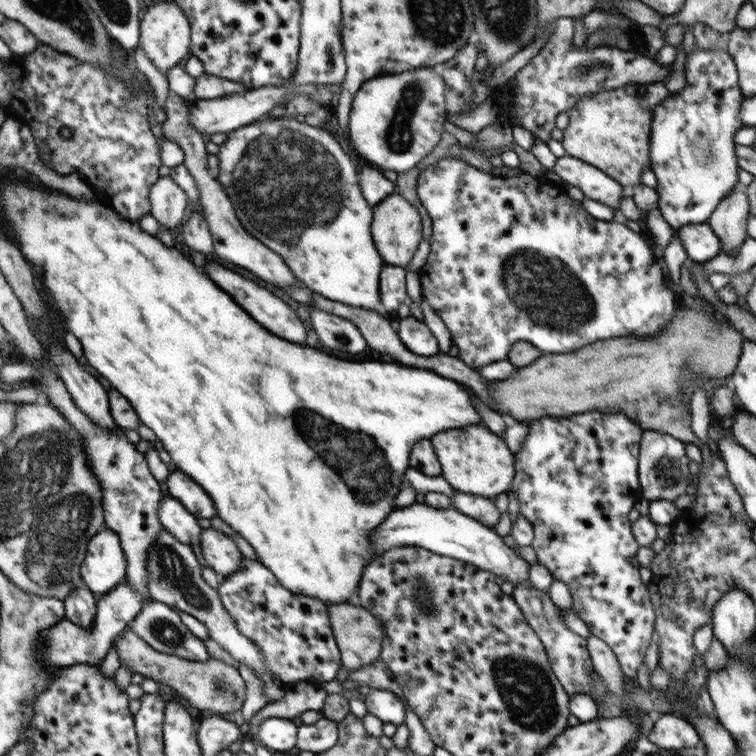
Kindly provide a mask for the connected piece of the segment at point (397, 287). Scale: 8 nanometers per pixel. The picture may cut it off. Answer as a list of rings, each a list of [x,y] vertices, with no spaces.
[[[384,264],[379,278],[381,312],[397,310],[400,304],[411,304],[406,293],[406,268]]]

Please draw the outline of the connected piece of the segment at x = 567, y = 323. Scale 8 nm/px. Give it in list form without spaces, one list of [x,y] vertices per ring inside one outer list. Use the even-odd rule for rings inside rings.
[[[447,157],[427,166],[420,173],[416,191],[419,200],[432,219],[430,254],[428,254],[426,264],[417,272],[421,284],[421,295],[426,298],[430,308],[440,316],[442,322],[445,322],[452,334],[453,344],[458,347],[458,358],[470,368],[474,369],[506,359],[510,349],[520,342],[533,344],[540,352],[546,352],[546,354],[566,354],[566,352],[574,352],[586,344],[592,344],[592,342],[604,340],[604,338],[632,336],[638,339],[648,339],[648,337],[656,337],[670,325],[672,317],[678,309],[679,303],[670,289],[663,260],[656,258],[652,243],[650,246],[650,240],[642,233],[636,234],[624,224],[614,221],[604,222],[604,220],[593,218],[580,202],[576,202],[568,196],[567,184],[563,181],[554,183],[542,175],[531,176],[524,171],[519,176],[510,177],[487,174],[461,161],[460,158]]]

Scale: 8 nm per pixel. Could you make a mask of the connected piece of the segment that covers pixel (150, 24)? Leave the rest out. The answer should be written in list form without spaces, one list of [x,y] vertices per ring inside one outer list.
[[[172,2],[149,3],[149,9],[141,20],[139,47],[162,74],[167,76],[171,68],[188,56],[190,25],[189,17],[180,5]]]

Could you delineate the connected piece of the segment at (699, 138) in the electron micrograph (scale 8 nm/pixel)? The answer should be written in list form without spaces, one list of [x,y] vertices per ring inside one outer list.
[[[695,44],[685,64],[685,85],[675,97],[661,100],[653,107],[649,155],[651,170],[657,178],[655,188],[662,218],[672,230],[682,226],[707,223],[710,215],[738,184],[737,150],[734,135],[743,127],[739,112],[745,96],[739,87],[739,74],[726,48],[706,50]]]

